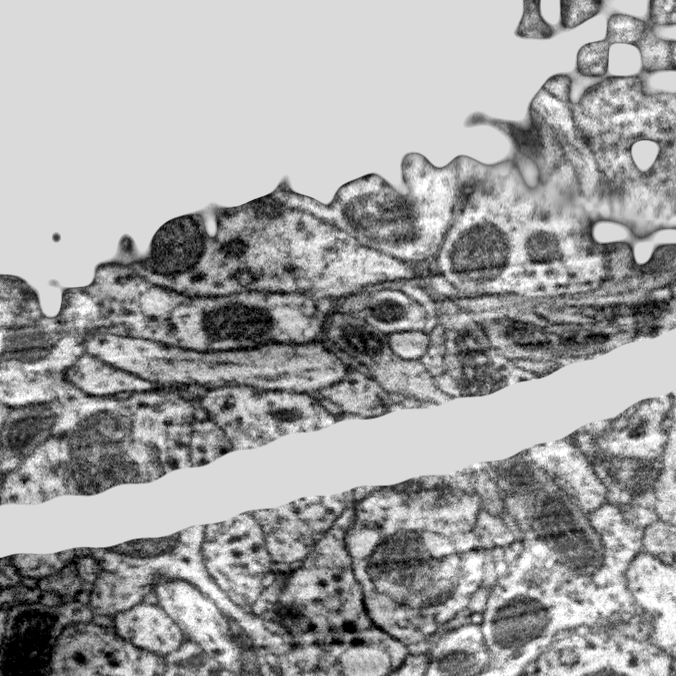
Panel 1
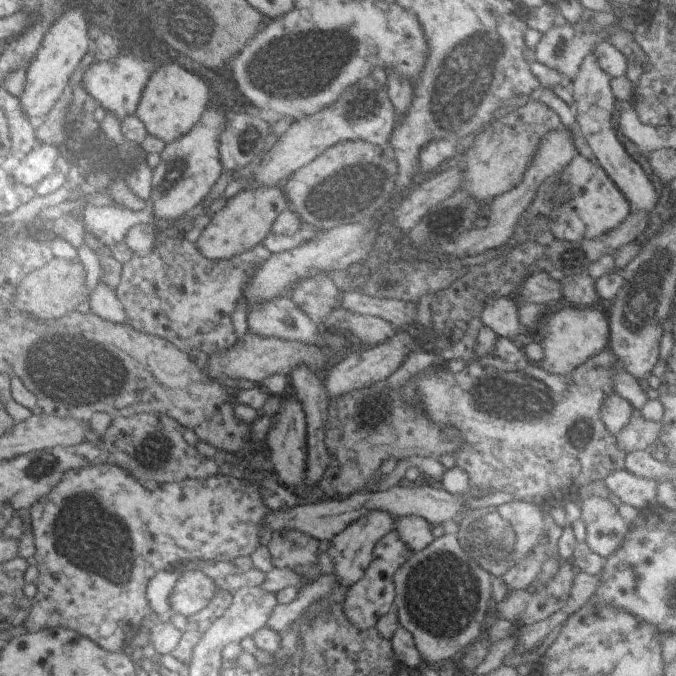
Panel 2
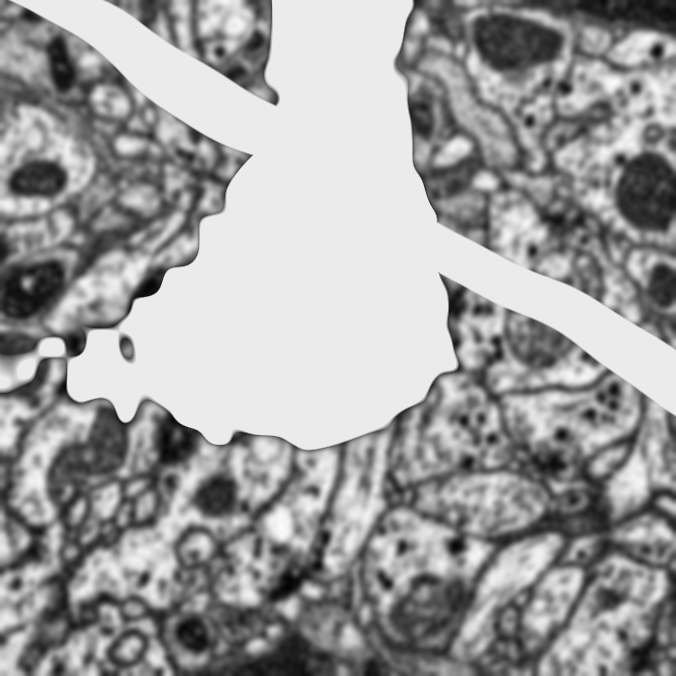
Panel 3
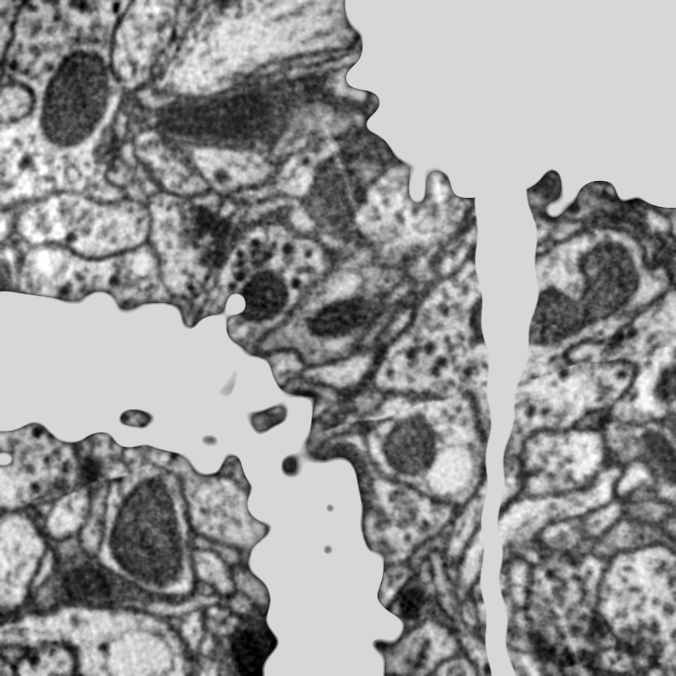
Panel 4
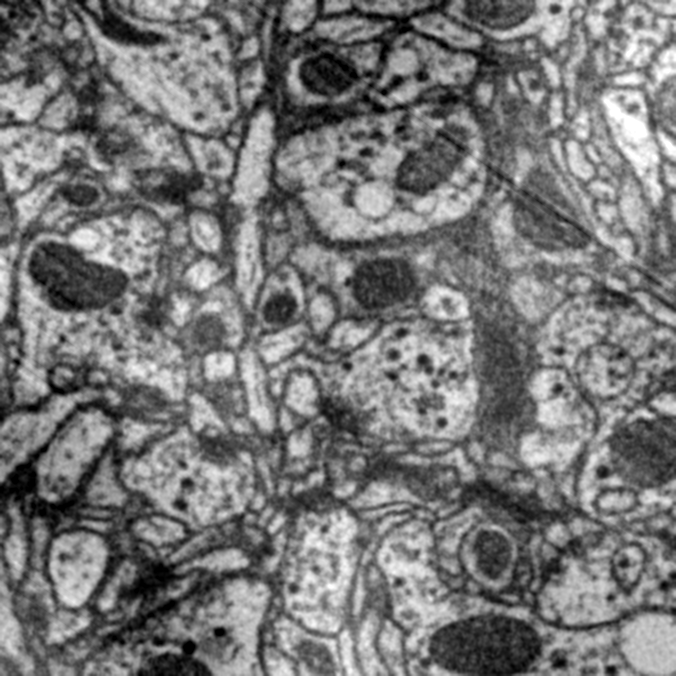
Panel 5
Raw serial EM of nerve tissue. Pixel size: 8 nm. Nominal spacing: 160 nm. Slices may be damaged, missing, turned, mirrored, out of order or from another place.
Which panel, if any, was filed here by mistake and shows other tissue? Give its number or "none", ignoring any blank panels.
2

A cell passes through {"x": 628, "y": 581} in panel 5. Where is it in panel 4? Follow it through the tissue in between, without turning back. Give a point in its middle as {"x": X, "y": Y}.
{"x": 65, "y": 142}

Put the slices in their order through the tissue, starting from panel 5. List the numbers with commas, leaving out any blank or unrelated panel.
5, 4, 3, 1

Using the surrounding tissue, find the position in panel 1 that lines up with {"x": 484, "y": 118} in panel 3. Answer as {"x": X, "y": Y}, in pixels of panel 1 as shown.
{"x": 557, "y": 455}

